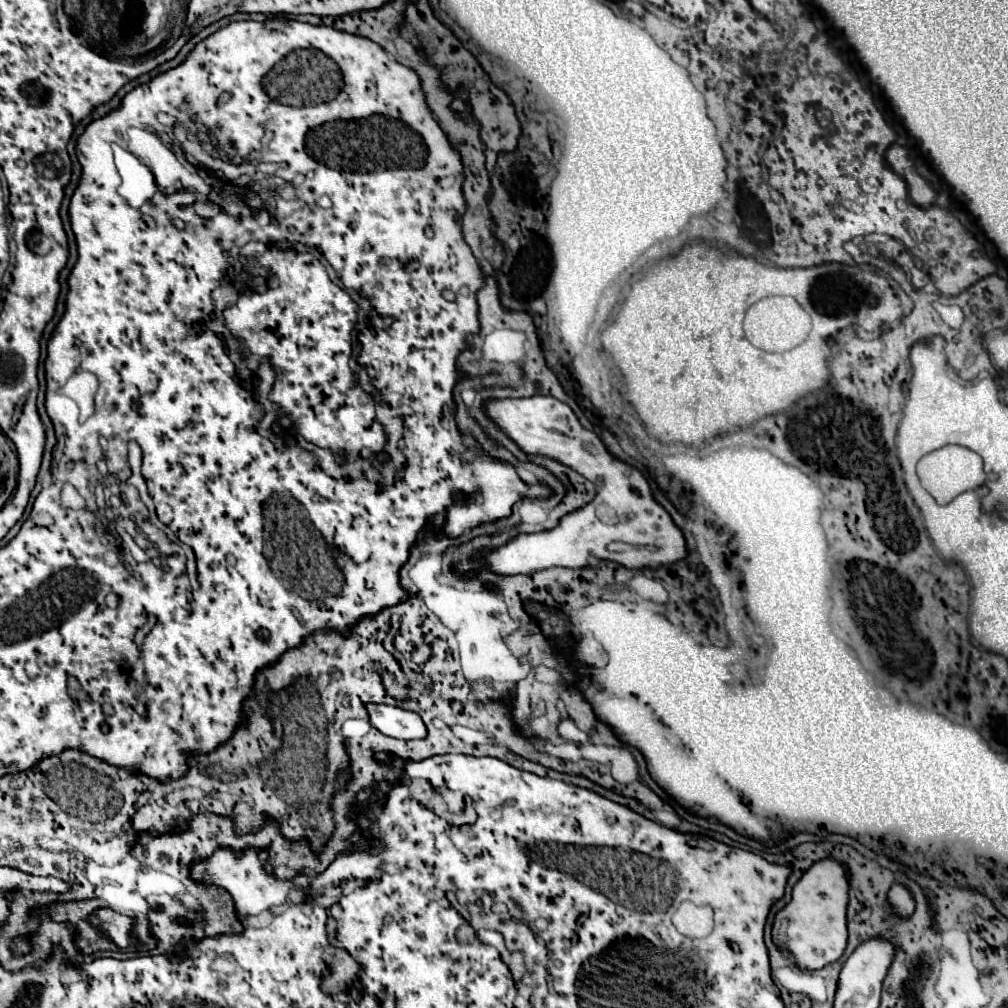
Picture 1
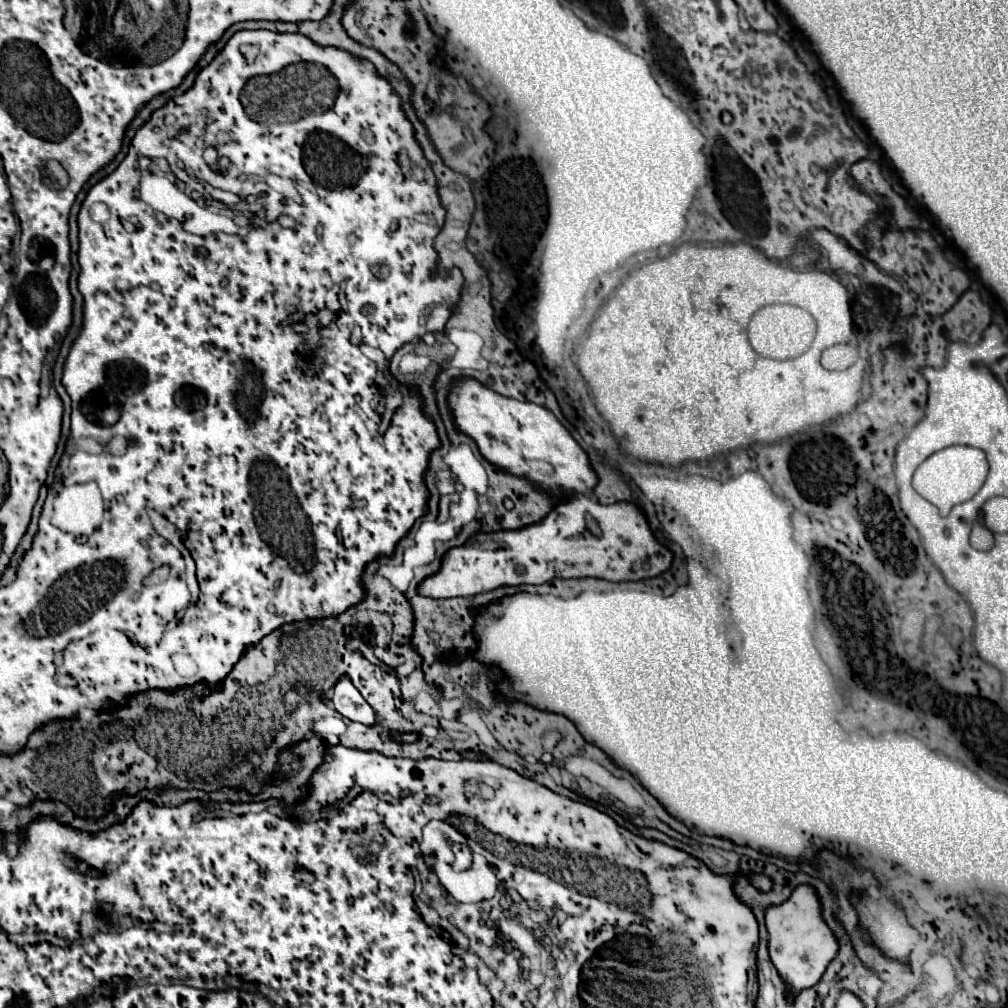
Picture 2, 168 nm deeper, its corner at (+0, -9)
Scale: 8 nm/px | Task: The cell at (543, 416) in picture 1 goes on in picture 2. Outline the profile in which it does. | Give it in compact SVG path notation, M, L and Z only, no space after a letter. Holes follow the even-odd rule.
M462 376L462 378L456 378L456 380L454 380L454 384L450 386L450 392L448 392L448 396L446 396L446 402L448 402L448 408L450 408L450 412L452 412L452 416L454 416L454 426L456 426L456 430L460 430L462 434L470 436L470 438L478 444L480 454L482 454L490 464L494 464L496 468L500 468L500 470L504 470L504 472L508 472L508 474L526 478L534 488L538 488L538 490L544 492L544 494L564 496L564 500L560 500L560 502L558 502L540 522L536 522L536 524L530 524L530 526L524 526L524 528L518 528L518 530L478 532L478 534L474 534L464 546L450 548L450 550L442 556L442 566L440 566L440 570L438 570L436 574L424 578L424 580L418 584L420 594L424 594L424 596L428 596L428 598L454 598L454 596L466 596L466 598L470 598L470 596L476 596L476 594L480 594L480 592L494 590L494 588L498 588L498 586L544 584L544 582L548 582L548 580L552 580L552 578L584 578L584 576L604 578L604 580L612 580L612 582L620 582L620 580L642 580L642 578L654 578L654 576L658 576L658 574L662 574L664 570L670 568L670 562L672 562L670 550L666 550L662 544L658 544L658 540L654 538L654 534L652 534L650 528L648 528L648 522L646 522L644 514L642 514L634 504L630 504L630 502L616 502L616 504L610 504L610 506L602 506L602 504L590 500L588 492L590 492L590 490L596 486L596 482L598 482L598 480L596 480L596 474L594 474L594 470L590 468L590 462L588 462L586 452L578 446L578 442L570 436L570 432L556 420L556 416L554 416L550 410L546 410L544 406L532 404L532 402L520 402L520 400L514 400L514 398L506 398L506 396L502 396L502 394L498 394L498 392L482 386L478 380L468 378L468 376ZM544 464L552 466L552 470L550 470L550 472L544 472Z

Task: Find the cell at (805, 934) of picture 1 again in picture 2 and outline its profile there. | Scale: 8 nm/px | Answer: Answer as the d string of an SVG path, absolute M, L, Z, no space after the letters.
M806 884L794 888L786 902L766 908L766 928L770 960L786 984L786 1000L794 1002L802 990L814 986L820 980L826 966L838 954L838 942L820 916L820 902L812 886Z

